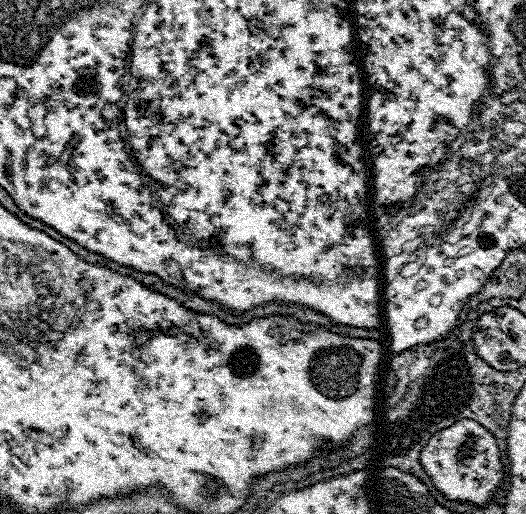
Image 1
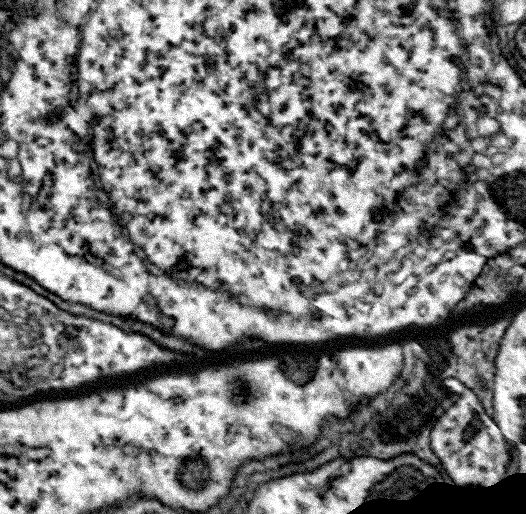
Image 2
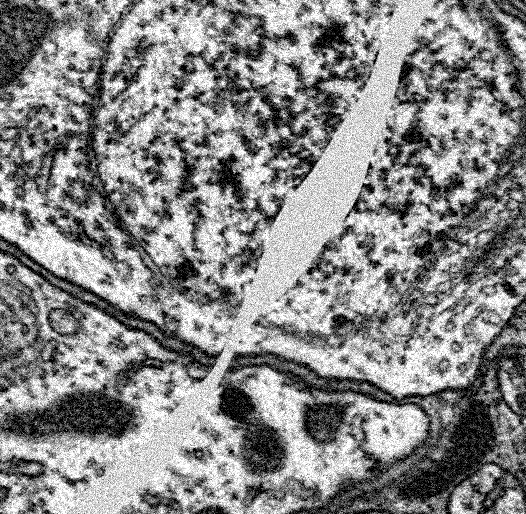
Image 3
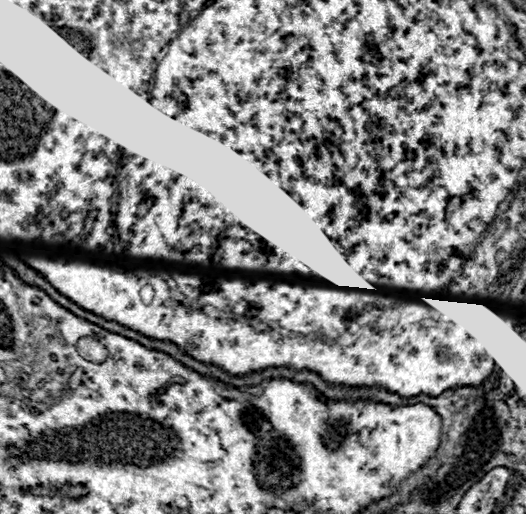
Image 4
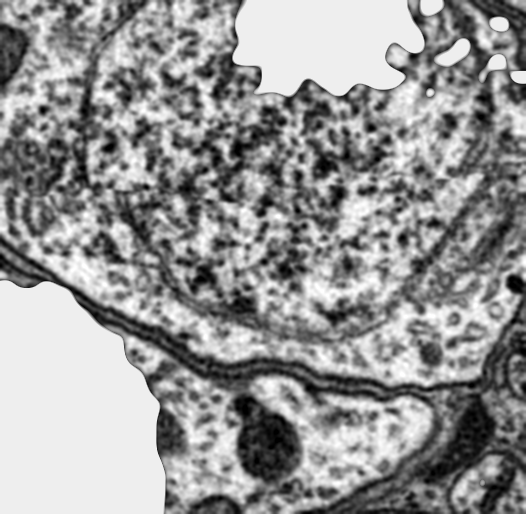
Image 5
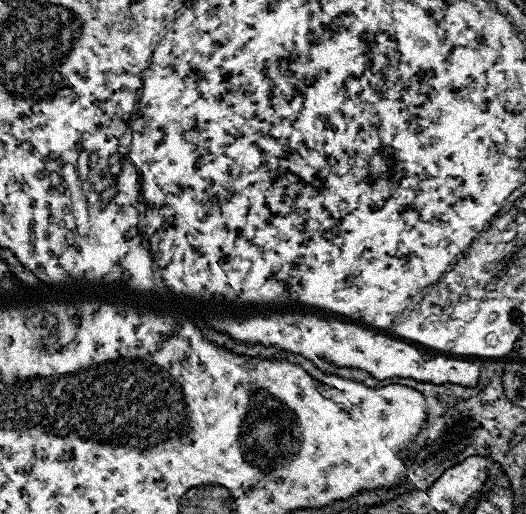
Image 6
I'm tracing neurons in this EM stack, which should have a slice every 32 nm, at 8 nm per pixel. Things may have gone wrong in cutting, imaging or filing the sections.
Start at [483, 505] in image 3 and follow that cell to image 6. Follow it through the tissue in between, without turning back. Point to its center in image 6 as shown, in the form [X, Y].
[473, 506]

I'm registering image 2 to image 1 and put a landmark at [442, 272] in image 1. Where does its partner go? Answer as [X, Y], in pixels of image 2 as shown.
[426, 279]

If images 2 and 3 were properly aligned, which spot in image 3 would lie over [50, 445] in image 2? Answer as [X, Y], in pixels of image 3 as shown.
[42, 459]

